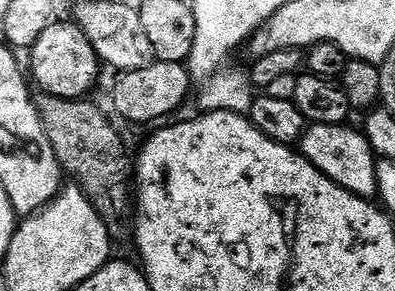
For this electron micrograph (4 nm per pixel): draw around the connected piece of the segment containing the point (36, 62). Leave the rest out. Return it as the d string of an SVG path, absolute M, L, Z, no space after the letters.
M59 21L52 25L52 29L47 29L40 41L36 41L29 55L30 67L34 70L33 82L38 82L47 95L55 95L61 99L81 99L89 96L89 91L98 79L99 57L77 22Z

